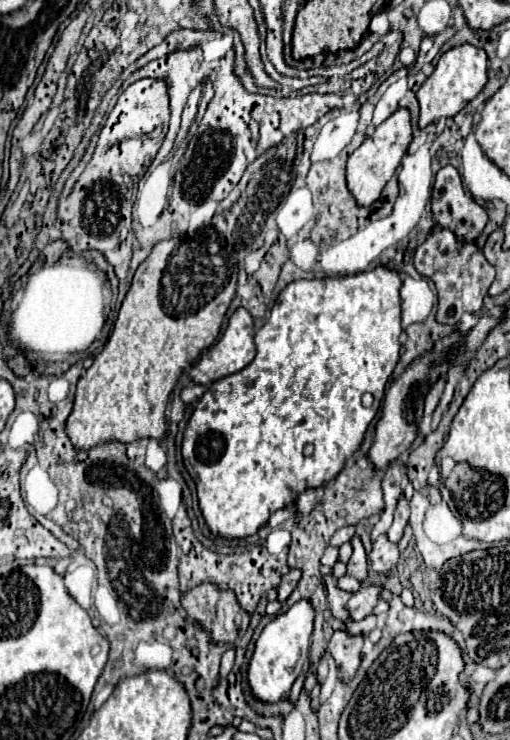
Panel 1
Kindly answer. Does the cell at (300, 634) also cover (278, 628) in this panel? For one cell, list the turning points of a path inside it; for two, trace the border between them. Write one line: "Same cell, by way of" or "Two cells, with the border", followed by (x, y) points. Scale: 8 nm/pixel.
Same cell, by way of (290, 625)

